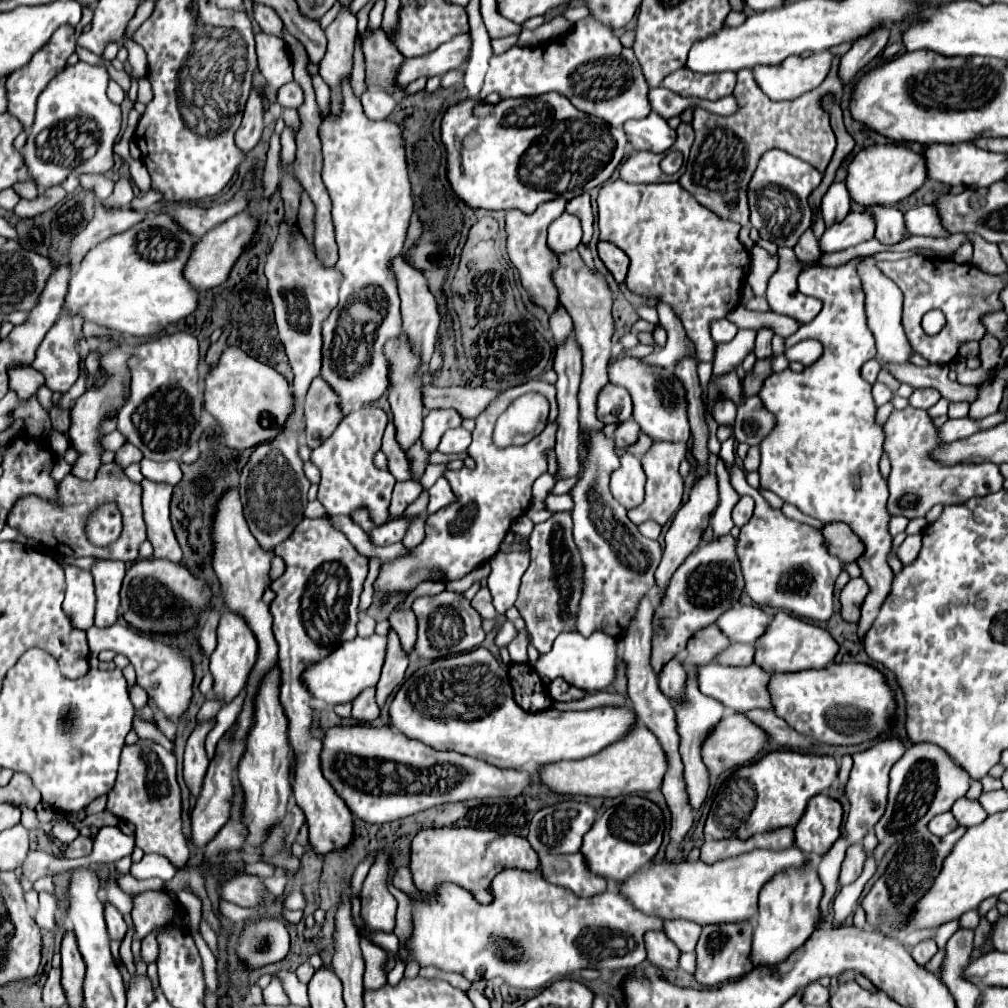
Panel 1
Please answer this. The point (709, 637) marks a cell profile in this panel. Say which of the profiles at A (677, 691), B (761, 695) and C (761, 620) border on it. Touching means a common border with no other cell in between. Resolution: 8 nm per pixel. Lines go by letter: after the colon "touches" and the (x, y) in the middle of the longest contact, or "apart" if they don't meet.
A: touches (682, 665)
B: touches (704, 664)
C: touches (722, 632)

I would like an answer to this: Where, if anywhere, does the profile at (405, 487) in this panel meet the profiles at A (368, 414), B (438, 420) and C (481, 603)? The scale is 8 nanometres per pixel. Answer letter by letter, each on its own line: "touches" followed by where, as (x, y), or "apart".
A: touches (390, 498)
B: apart
C: apart

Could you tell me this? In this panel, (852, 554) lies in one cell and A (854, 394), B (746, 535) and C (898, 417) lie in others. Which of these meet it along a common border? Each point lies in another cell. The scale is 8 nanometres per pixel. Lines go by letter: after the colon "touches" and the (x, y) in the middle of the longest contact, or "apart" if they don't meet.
A: touches (853, 532)
B: touches (828, 550)
C: apart

